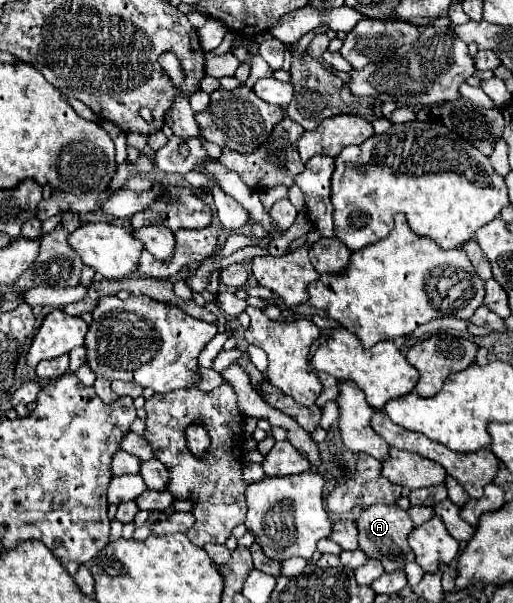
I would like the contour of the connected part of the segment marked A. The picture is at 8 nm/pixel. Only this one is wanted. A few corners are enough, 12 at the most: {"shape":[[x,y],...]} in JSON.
{"shape":[[397,504],[357,518],[359,548],[385,572],[415,560],[413,522]]}

